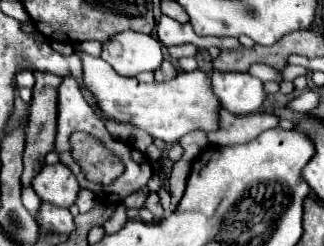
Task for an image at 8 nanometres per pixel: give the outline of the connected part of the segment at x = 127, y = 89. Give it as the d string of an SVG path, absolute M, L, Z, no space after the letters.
M80 53L80 57L84 65L84 83L94 93L100 111L108 119L132 123L168 145L178 143L180 137L192 131L218 131L222 105L212 91L212 83L206 71L196 69L192 73L178 73L172 81L166 83L140 83L134 77L120 77L100 57L92 57L86 53Z

